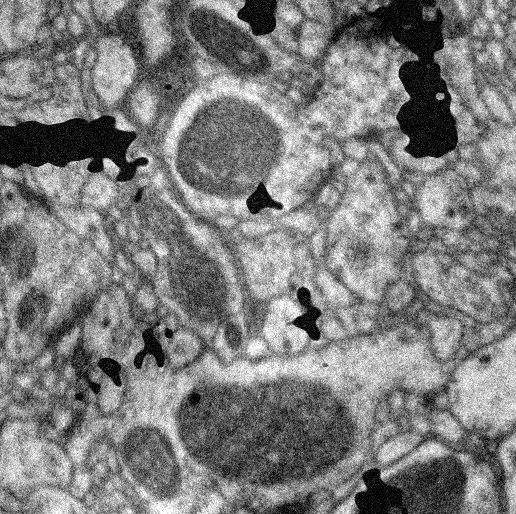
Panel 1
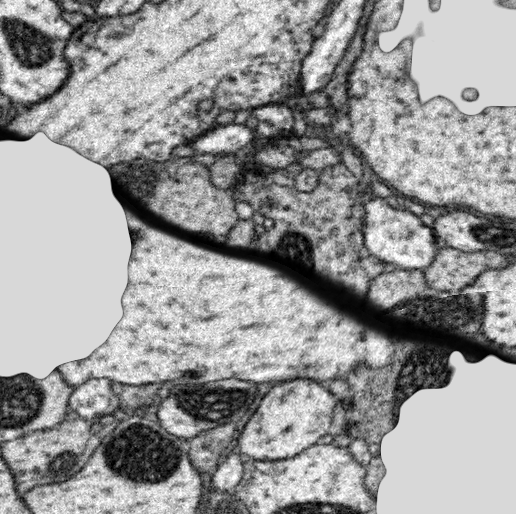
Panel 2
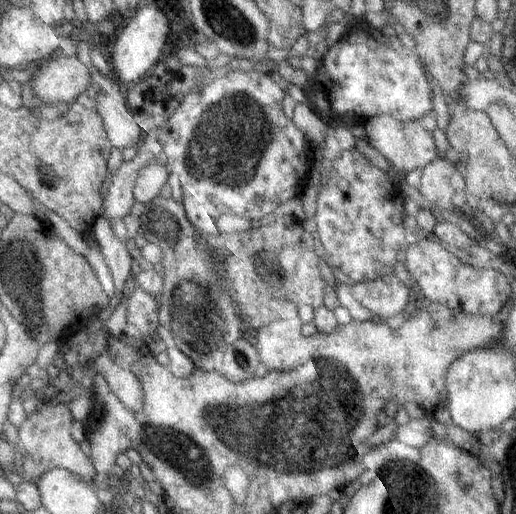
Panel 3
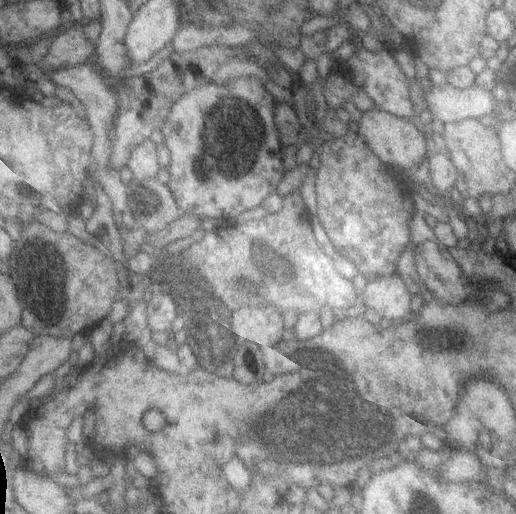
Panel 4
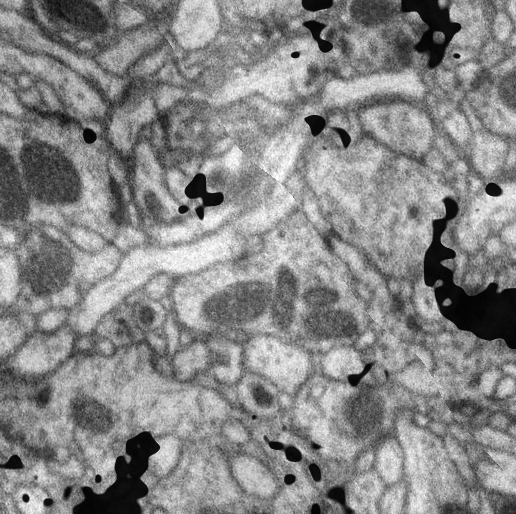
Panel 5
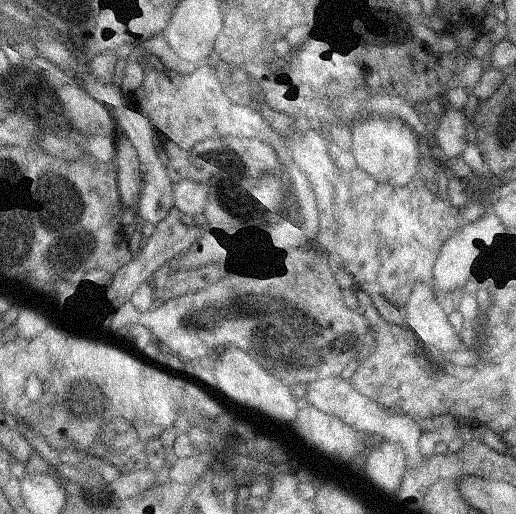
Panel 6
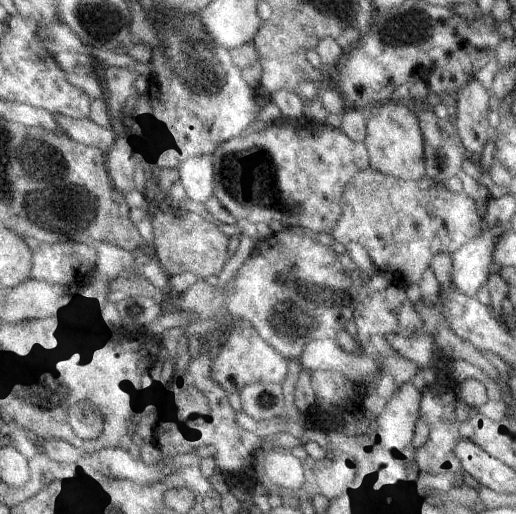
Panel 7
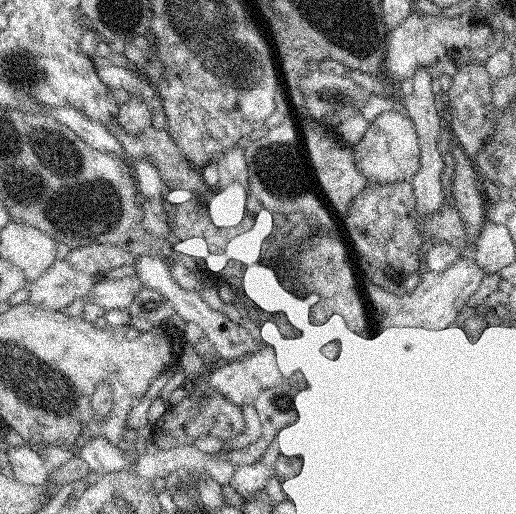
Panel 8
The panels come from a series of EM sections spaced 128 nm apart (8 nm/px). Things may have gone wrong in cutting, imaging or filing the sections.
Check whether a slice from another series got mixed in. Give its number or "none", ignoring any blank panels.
2

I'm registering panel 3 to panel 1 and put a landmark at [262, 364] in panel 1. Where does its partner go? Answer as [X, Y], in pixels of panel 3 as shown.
[273, 374]

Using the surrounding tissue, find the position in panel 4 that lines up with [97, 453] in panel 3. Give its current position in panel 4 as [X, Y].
[92, 459]

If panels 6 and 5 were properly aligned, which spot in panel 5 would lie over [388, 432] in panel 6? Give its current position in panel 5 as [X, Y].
[394, 411]

